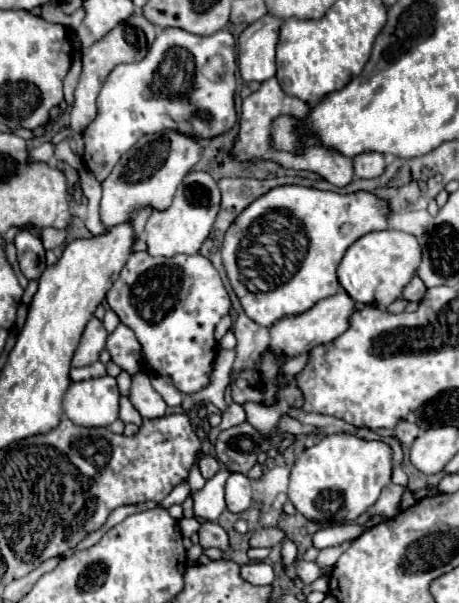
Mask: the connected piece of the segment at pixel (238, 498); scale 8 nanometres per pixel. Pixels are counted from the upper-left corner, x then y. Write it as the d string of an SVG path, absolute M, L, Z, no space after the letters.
M231 474L225 484L225 502L227 510L233 514L245 512L253 502L251 480L245 474Z

